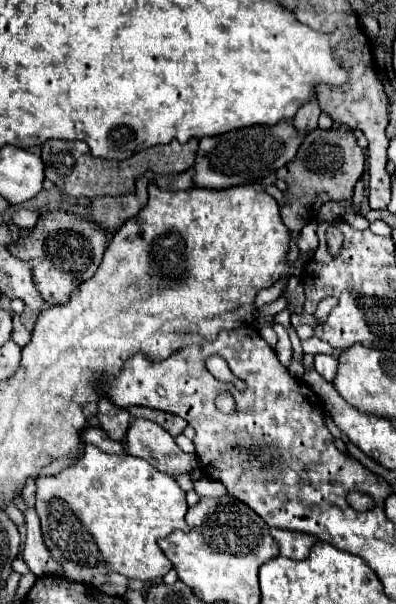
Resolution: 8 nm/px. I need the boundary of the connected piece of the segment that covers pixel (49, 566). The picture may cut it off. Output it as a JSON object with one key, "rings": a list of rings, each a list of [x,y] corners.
{"rings":[[[27,508],[25,526],[27,526],[27,540],[25,540],[25,548],[23,548],[23,560],[27,562],[29,570],[35,576],[53,576],[53,574],[63,576],[61,564],[57,560],[53,560],[47,546],[43,544],[39,516],[37,516],[35,508]]]}

